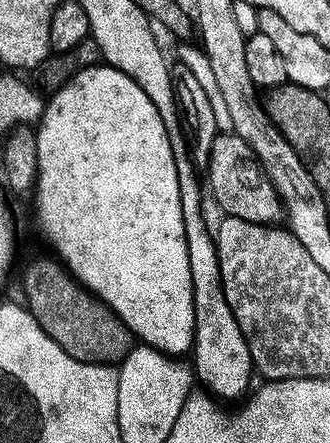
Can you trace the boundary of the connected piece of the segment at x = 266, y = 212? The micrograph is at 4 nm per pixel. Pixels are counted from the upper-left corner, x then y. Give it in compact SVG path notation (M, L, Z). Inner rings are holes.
M235 134L217 136L210 150L210 158L206 161L206 168L208 168L206 184L210 189L211 199L212 196L216 199L216 204L224 211L225 217L233 216L242 218L242 222L269 226L279 225L285 219L284 204L272 185L270 177L261 168L254 150L242 138Z

